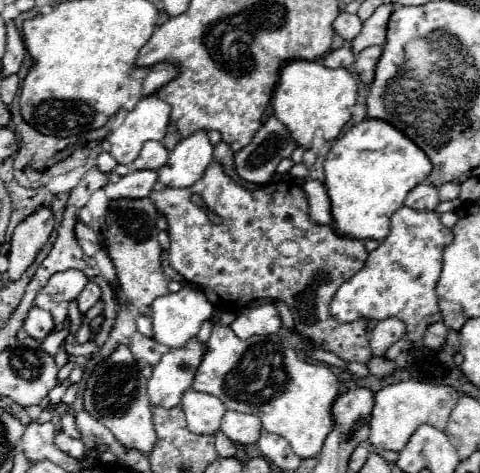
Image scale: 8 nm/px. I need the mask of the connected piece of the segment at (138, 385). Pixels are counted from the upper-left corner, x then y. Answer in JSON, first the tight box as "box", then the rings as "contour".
{"box":[82,346,156,454],"contour":[[[118,346],[108,358],[96,364],[86,382],[82,400],[86,412],[102,422],[126,448],[136,448],[146,454],[152,450],[156,432],[152,426],[152,408],[148,402],[146,378],[142,376],[142,370],[138,368],[132,352],[126,346]]]}

